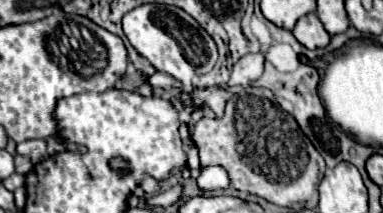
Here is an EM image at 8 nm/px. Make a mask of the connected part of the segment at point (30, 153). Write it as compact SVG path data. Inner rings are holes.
M29 140L29 142L17 144L17 152L19 152L21 156L29 158L33 166L39 164L39 162L43 162L45 158L49 158L45 150L47 150L47 148L45 148L45 140Z

